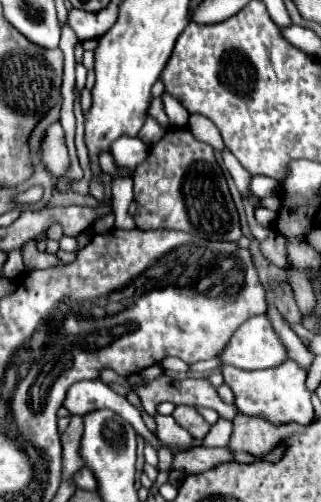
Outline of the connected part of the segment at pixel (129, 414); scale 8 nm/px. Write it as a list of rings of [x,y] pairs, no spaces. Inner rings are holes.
[[[100,379],[74,383],[66,393],[64,407],[70,411],[70,415],[86,415],[86,413],[96,411],[96,409],[112,409],[122,419],[126,419],[136,429],[136,433],[142,435],[146,441],[148,433],[146,433],[146,425],[140,417],[140,411],[134,405],[130,405],[126,397],[112,391]]]

